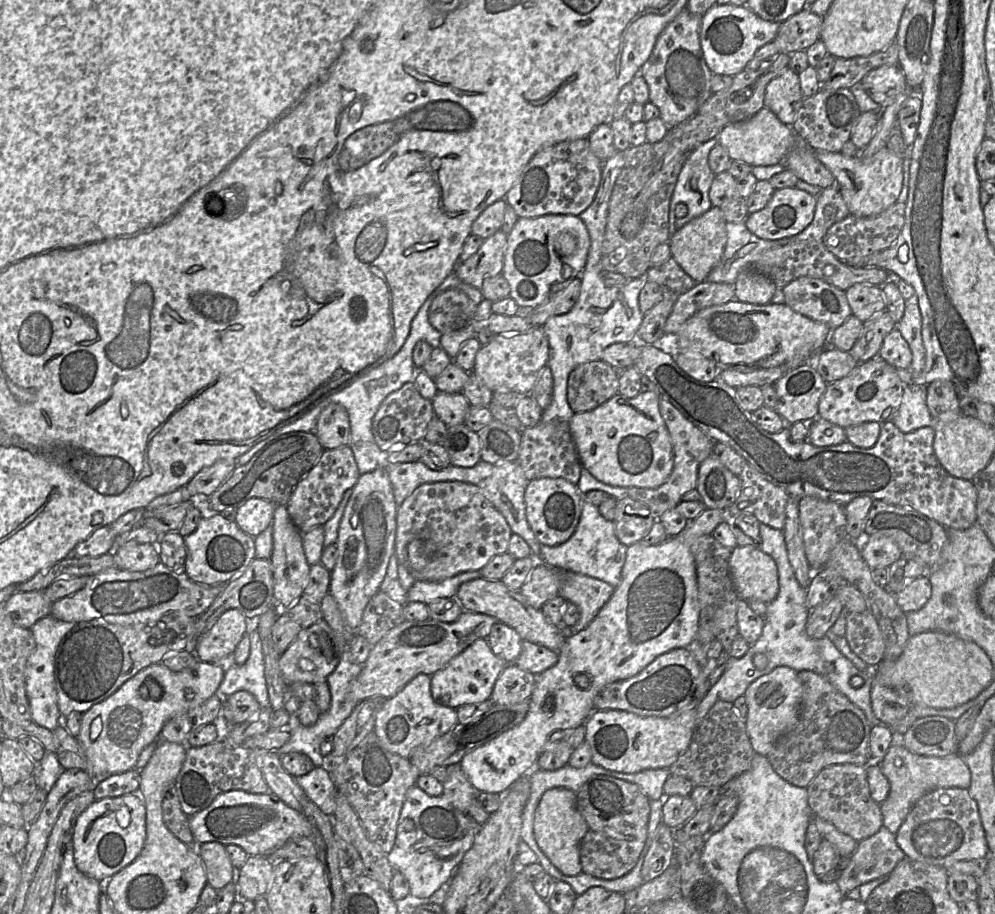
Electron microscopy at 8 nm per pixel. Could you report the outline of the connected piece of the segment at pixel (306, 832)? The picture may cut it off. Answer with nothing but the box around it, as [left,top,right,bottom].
[189,790,312,856]

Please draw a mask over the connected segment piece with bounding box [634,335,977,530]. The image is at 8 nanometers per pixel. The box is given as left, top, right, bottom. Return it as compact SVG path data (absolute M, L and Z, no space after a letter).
M663 335L654 344L640 343L640 354L635 361L634 368L656 386L656 391L661 398L669 401L707 437L714 442L729 445L765 479L781 487L790 497L800 500L810 496L846 505L854 498L868 496L872 500L916 510L947 529L964 530L976 523L977 492L973 482L951 476L941 466L933 449L935 430L932 426L903 433L892 421L886 421L881 424L879 438L871 448L859 448L848 441L825 447L814 446L807 440L795 442L790 436L789 427L777 433L763 430L753 419L752 413L741 406L736 389L720 379L710 382L697 381L681 370L674 359L675 350L668 350L671 338L672 336Z

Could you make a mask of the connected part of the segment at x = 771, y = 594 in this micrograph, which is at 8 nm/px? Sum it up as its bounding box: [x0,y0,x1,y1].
[729,547,779,604]

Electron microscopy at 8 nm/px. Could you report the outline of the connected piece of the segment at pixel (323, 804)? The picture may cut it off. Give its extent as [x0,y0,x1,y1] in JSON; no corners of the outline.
[295,765,338,815]

